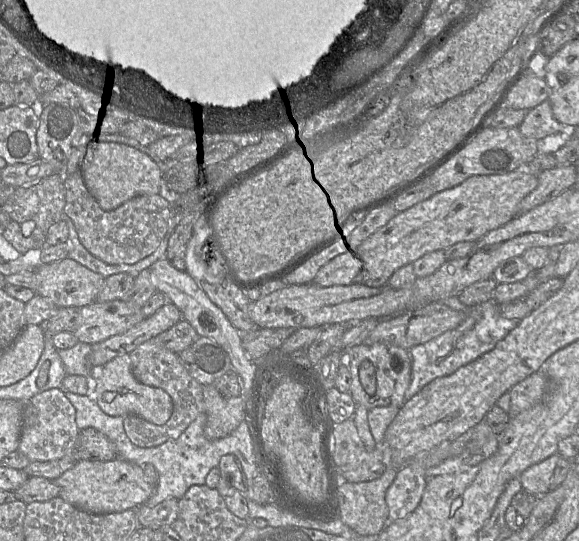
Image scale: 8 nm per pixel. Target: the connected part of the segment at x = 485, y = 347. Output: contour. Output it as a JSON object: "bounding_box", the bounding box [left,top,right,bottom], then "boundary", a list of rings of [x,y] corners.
{"bounding_box":[405,296,518,400],"boundary":[[[451,296],[446,298],[443,303],[451,309],[465,313],[466,317],[457,328],[408,350],[411,356],[412,369],[410,385],[405,393],[406,400],[413,397],[434,379],[451,375],[460,367],[492,350],[518,324],[516,320],[502,317],[498,304],[493,300],[468,307],[461,303],[457,296]]]}

